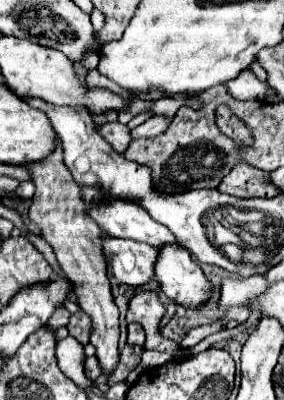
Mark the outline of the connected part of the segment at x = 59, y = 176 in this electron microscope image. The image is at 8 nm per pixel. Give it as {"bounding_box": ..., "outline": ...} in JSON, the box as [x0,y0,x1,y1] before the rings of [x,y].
{"bounding_box":[26,137,120,377],"outline":[[[56,137],[54,153],[50,153],[38,163],[28,163],[26,169],[30,171],[32,183],[36,187],[28,217],[40,229],[40,235],[52,245],[58,265],[64,271],[64,275],[76,285],[78,303],[82,311],[92,317],[92,325],[94,325],[90,343],[96,347],[96,357],[100,361],[102,373],[110,377],[116,371],[118,361],[120,361],[118,307],[110,291],[110,281],[106,275],[106,261],[100,251],[100,229],[84,217],[86,205],[82,201],[82,189],[74,183],[72,175],[68,173],[64,165],[60,137]]]}

